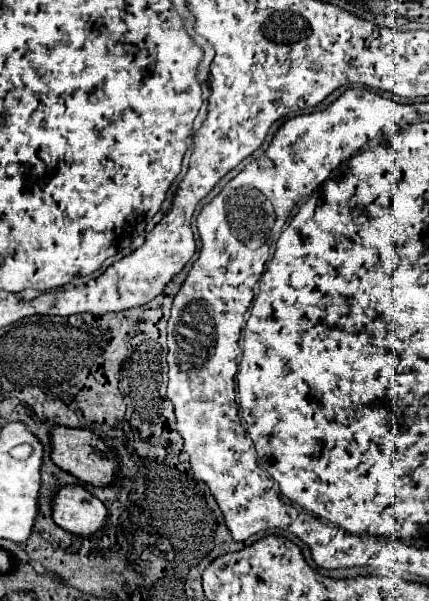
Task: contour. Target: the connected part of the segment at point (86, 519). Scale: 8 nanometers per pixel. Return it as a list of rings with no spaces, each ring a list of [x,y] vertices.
[[[63,487],[53,499],[53,521],[73,535],[99,533],[107,525],[107,507],[83,487]]]

